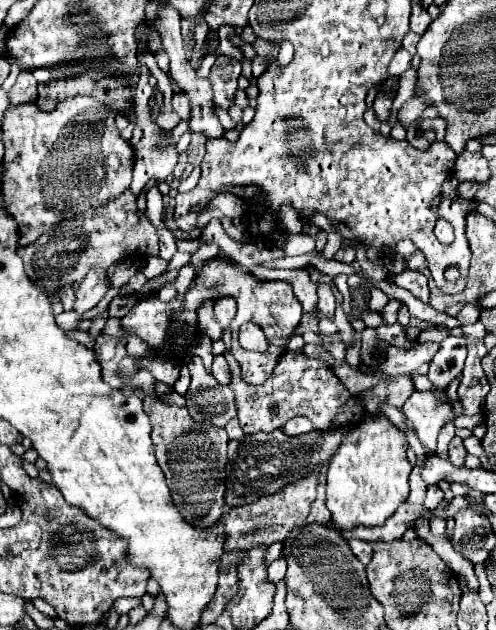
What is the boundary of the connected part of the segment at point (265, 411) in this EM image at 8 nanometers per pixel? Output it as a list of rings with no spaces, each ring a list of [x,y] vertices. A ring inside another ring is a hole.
[[[286,350],[284,356],[280,356],[272,376],[260,384],[246,384],[240,374],[240,366],[234,360],[232,354],[224,352],[230,374],[232,374],[232,390],[238,404],[238,420],[242,430],[246,434],[252,432],[272,432],[276,428],[284,428],[284,424],[294,416],[308,416],[314,424],[314,428],[328,428],[332,422],[332,416],[340,410],[340,404],[346,404],[352,396],[346,386],[338,380],[338,376],[332,372],[332,368],[326,368],[318,360],[312,360],[304,356],[302,352],[290,352]]]

